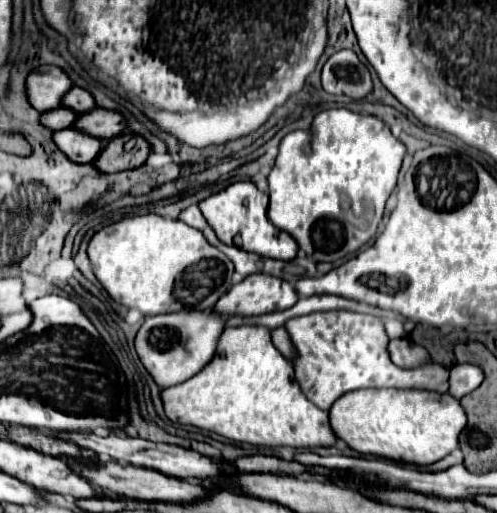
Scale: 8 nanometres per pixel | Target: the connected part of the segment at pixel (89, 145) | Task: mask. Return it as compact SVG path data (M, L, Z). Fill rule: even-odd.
M68 128L68 130L60 130L54 136L56 146L74 162L78 164L86 164L86 162L94 162L94 158L102 152L104 142L100 138L94 138L90 134L84 134L76 128Z

